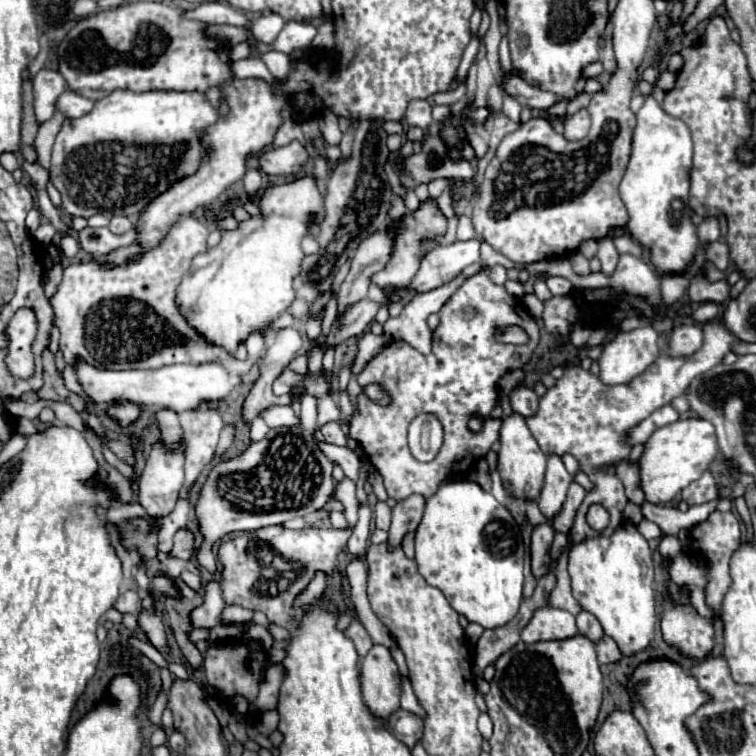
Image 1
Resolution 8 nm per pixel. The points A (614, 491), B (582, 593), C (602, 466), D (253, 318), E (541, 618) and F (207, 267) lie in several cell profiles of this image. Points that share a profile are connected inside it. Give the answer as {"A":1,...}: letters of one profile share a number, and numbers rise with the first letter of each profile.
{"A":1,"B":2,"C":1,"D":3,"E":4,"F":3}

